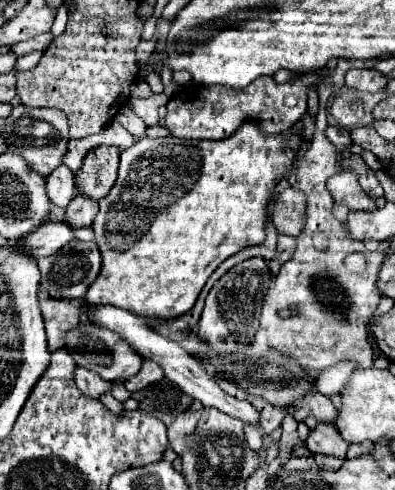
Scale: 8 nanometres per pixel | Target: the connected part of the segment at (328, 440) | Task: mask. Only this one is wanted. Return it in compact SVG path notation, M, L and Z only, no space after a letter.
M319 422L317 428L307 438L307 448L311 452L329 454L335 458L345 458L349 446L351 444L347 440L343 440L341 432L333 424L323 424L323 422Z

